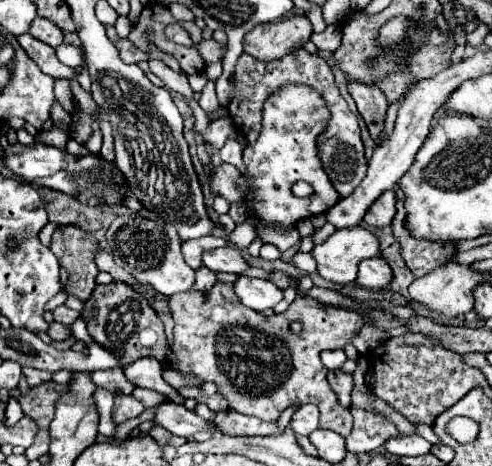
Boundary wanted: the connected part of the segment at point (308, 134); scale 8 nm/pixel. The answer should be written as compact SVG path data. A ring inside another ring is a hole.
M285 85L267 97L263 103L263 129L257 141L243 149L245 171L237 179L237 187L245 197L253 191L249 215L275 229L289 229L301 219L329 211L339 201L339 193L323 171L317 153L317 137L327 129L329 117L331 113L325 99L315 93L315 89L309 89L309 85ZM297 181L307 181L313 185L315 193L309 197L295 197L291 187Z

